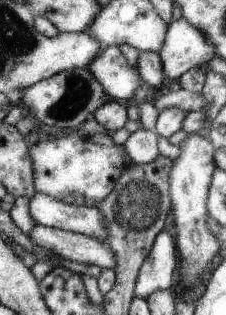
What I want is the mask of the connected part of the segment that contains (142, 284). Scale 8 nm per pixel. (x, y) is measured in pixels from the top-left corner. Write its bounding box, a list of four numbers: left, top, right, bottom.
[134,230,178,299]

